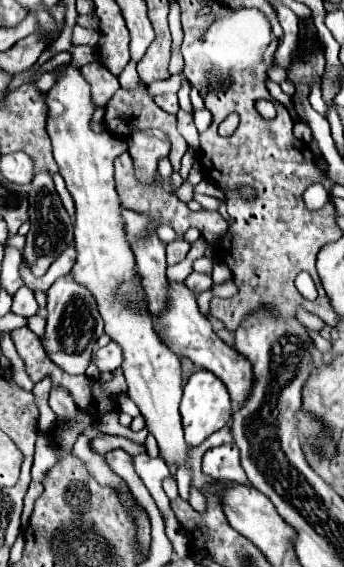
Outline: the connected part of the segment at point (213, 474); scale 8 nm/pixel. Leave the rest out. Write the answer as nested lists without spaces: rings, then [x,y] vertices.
[[[224,444],[218,448],[206,450],[204,458],[202,458],[202,474],[210,476],[214,480],[248,484],[246,474],[240,466],[238,446],[234,446],[234,444]]]

